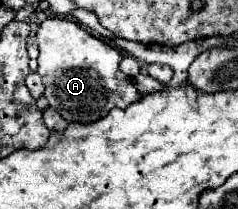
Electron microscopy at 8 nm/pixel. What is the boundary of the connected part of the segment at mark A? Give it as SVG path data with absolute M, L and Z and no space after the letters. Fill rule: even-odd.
M62 16L46 18L38 30L36 30L36 42L40 48L38 56L38 74L44 80L44 96L48 100L48 106L52 106L66 122L78 122L78 124L92 124L100 118L104 118L112 108L126 108L140 100L140 94L134 86L134 82L120 70L120 52L112 46L108 46L104 40L94 38L88 34L80 24L74 20L64 20Z

